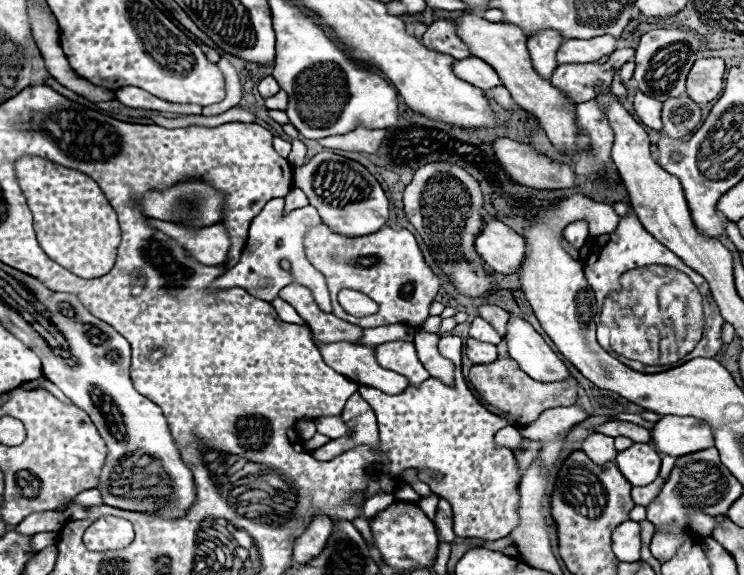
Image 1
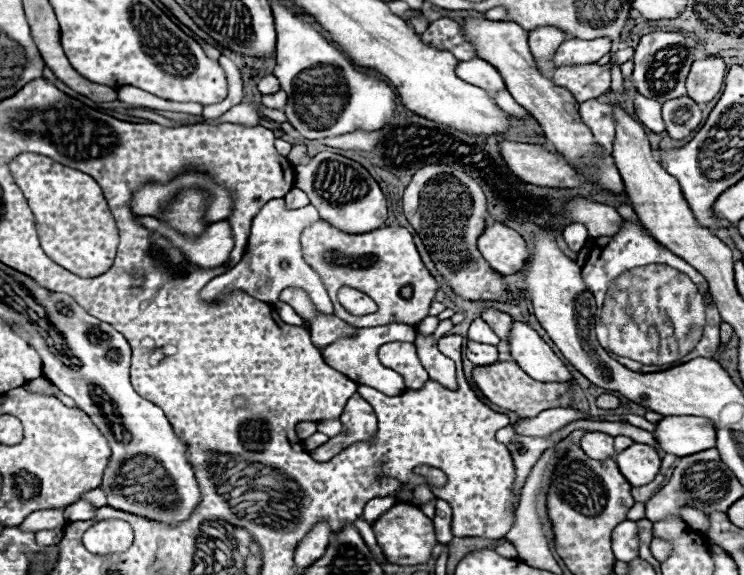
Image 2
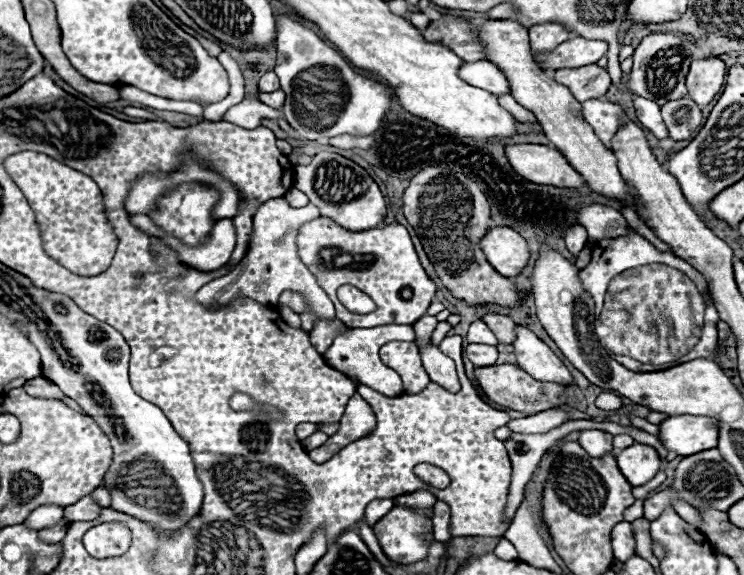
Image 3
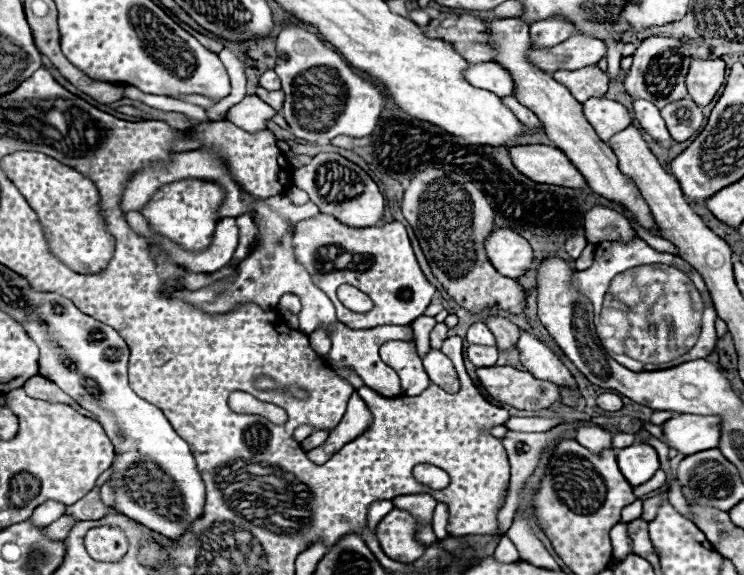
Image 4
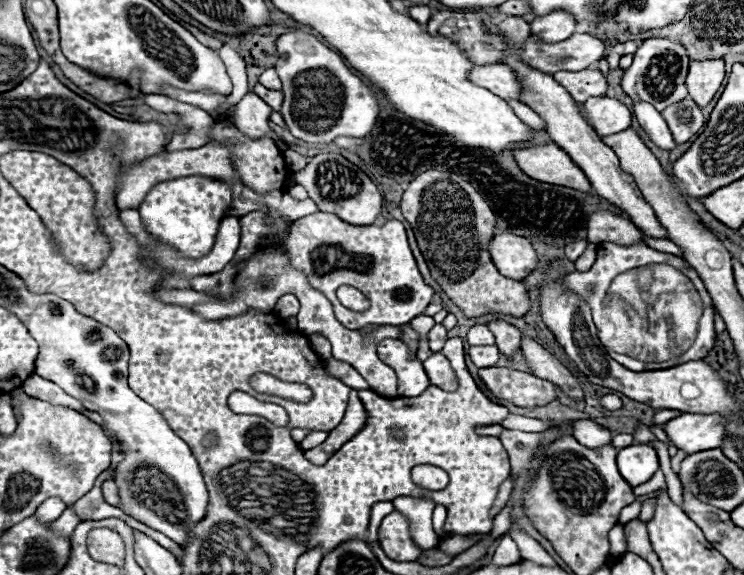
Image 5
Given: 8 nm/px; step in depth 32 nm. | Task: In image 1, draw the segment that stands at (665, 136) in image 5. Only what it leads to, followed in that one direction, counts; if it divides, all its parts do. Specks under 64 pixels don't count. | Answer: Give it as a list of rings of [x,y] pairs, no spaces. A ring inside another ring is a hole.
[[[636,90],[634,108],[636,108],[636,114],[638,114],[642,124],[646,124],[646,126],[650,126],[654,130],[662,130],[662,122],[660,122],[662,102],[660,100],[654,100],[652,96],[644,96],[644,92]]]

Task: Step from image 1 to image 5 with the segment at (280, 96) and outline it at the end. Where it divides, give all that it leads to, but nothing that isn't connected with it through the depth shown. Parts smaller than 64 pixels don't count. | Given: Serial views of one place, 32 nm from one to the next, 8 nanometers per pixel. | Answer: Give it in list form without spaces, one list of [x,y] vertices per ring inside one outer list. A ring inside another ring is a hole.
[[[256,84],[254,92],[256,92],[268,106],[272,106],[276,112],[280,110],[280,106],[282,106],[282,98],[284,98],[284,94],[282,94],[280,90],[266,90],[262,84]]]

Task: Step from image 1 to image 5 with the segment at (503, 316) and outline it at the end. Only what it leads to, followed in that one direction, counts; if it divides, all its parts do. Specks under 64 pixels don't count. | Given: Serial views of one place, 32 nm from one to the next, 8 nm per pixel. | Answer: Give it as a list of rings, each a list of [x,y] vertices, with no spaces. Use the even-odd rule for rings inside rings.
[[[490,320],[488,328],[492,330],[492,334],[496,336],[496,346],[500,348],[502,354],[510,356],[520,348],[520,330],[504,320]]]

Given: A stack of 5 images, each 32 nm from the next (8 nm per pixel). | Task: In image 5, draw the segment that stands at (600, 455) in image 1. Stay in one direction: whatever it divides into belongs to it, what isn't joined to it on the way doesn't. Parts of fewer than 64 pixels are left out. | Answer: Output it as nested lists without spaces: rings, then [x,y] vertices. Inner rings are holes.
[[[590,418],[586,420],[574,420],[572,422],[572,430],[574,430],[574,438],[584,444],[586,448],[602,448],[604,444],[610,444],[612,436],[610,436],[610,430],[598,426],[596,422],[592,422]]]

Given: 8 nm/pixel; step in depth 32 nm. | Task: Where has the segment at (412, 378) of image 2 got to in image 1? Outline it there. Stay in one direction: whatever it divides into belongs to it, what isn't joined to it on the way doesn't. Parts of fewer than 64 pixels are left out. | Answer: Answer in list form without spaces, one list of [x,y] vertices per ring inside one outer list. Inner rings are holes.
[[[408,340],[384,342],[374,348],[374,356],[382,368],[404,374],[412,386],[418,386],[426,378],[430,378],[430,374],[424,370],[424,366],[416,356],[414,342],[408,342]]]

